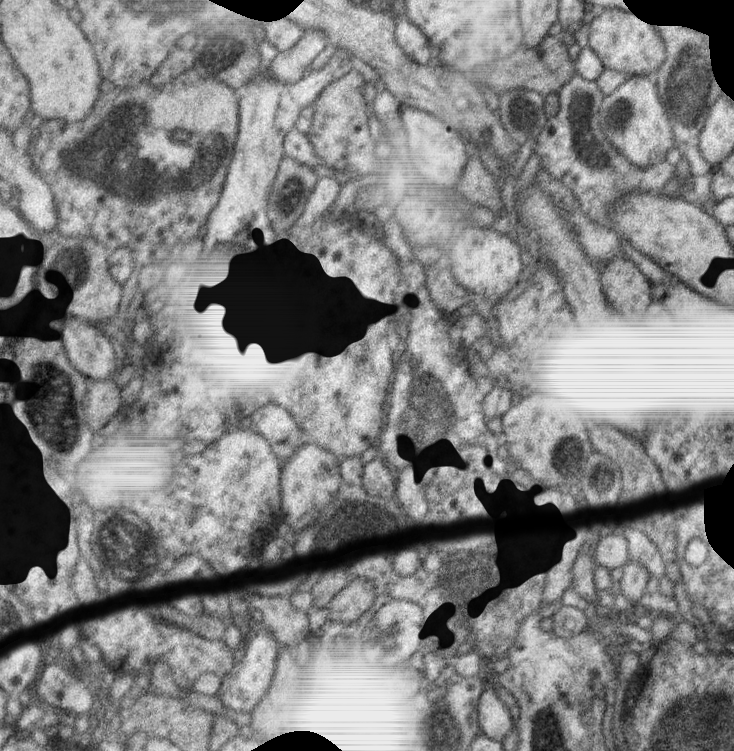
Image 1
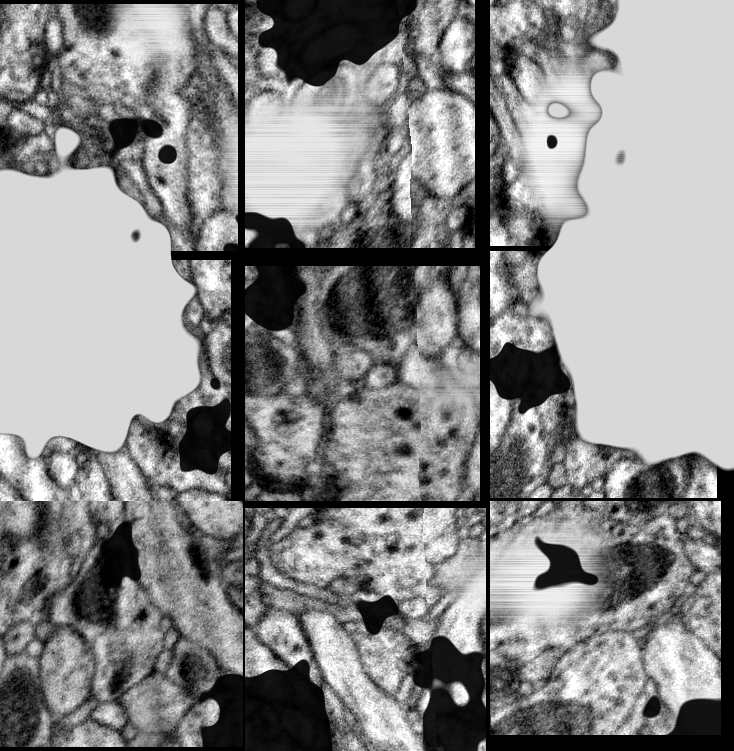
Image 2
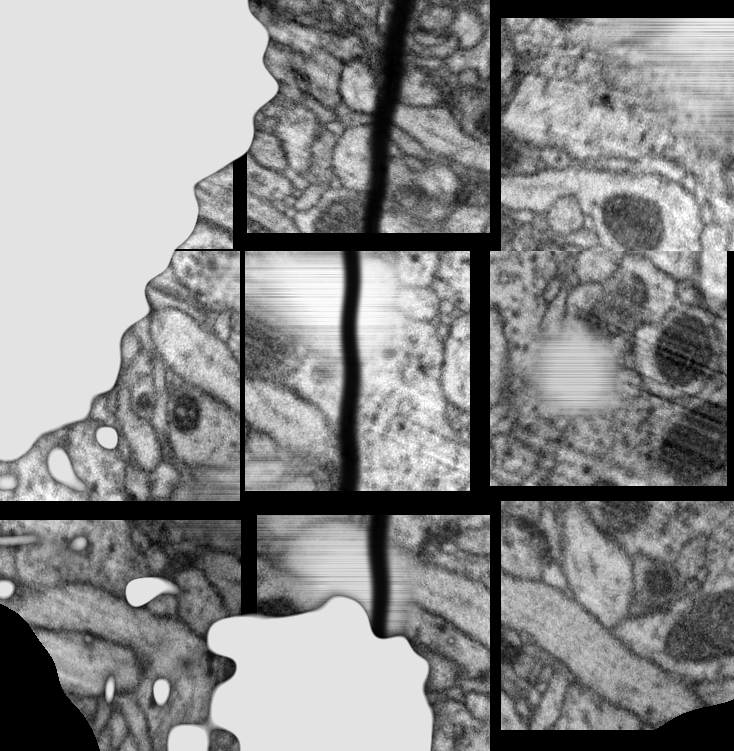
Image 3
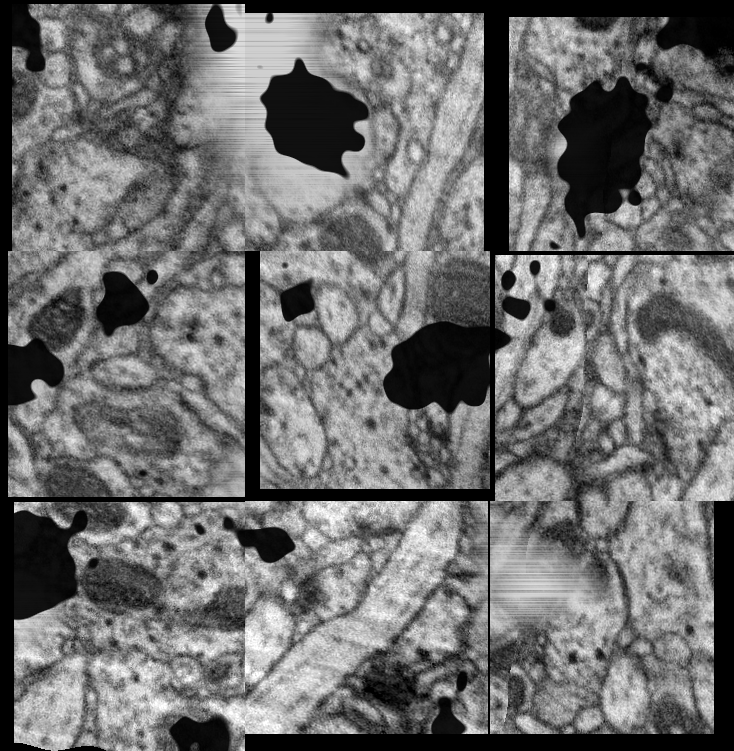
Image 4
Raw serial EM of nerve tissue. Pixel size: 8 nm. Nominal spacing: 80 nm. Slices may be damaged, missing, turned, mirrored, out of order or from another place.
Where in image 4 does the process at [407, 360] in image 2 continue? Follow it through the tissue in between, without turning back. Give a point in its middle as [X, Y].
[337, 313]

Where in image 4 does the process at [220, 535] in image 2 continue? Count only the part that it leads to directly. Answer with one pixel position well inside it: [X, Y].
[535, 488]

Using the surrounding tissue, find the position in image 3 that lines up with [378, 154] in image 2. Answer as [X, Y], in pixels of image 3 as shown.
[307, 144]

